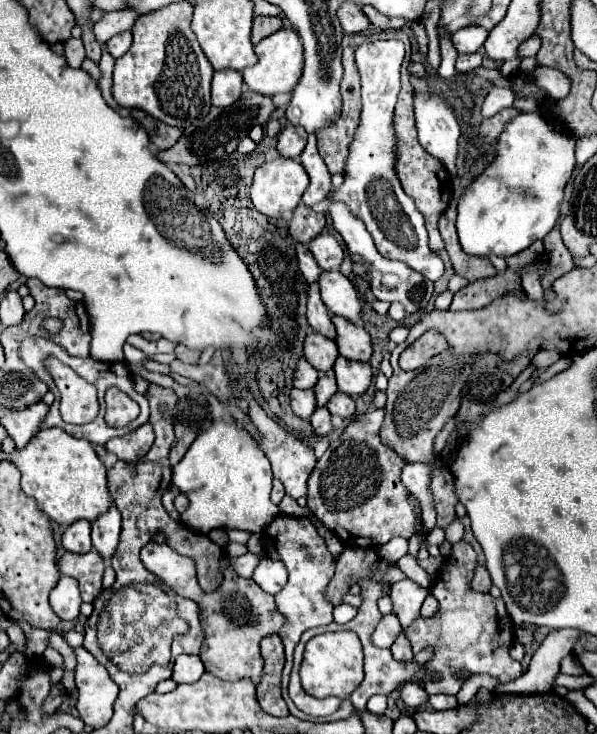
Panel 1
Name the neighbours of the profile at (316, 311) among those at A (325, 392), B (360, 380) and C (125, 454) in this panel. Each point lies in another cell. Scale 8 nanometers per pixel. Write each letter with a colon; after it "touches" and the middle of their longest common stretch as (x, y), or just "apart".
A: apart
B: apart
C: apart

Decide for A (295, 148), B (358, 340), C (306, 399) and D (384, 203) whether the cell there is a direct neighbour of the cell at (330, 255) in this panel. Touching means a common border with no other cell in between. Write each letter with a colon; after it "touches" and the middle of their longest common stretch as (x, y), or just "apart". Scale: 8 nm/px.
A: apart
B: apart
C: apart
D: apart

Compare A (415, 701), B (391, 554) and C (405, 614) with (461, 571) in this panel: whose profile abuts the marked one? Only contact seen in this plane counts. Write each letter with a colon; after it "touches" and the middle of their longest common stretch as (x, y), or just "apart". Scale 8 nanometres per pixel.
A: touches (426, 691)
B: apart
C: touches (412, 623)

